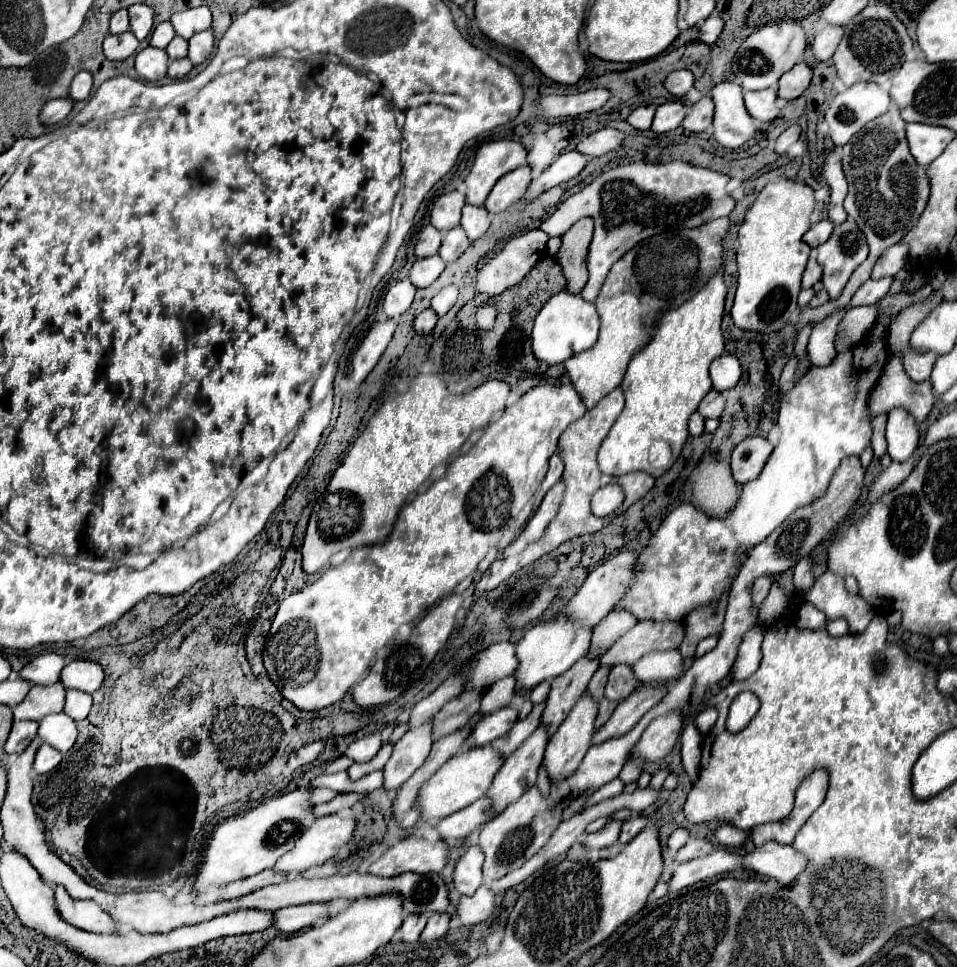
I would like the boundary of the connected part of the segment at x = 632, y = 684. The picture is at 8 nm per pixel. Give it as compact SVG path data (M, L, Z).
M626 664L614 666L608 674L604 696L608 700L622 700L636 688L636 684L638 684L638 678L634 676L630 666L626 666Z

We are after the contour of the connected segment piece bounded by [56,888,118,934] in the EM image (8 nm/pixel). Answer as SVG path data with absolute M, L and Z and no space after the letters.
M56 888L56 904L60 916L72 926L96 932L96 934L118 934L116 922L92 900L72 900L62 888Z

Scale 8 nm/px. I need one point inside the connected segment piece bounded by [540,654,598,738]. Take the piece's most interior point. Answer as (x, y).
(565, 689)

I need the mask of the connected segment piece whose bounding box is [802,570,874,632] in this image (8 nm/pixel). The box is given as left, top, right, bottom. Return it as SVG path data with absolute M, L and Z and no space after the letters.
M830 570L816 578L812 588L802 594L802 600L824 612L826 620L846 618L850 632L864 632L874 616L874 608L866 600L848 594L844 578L832 574Z

